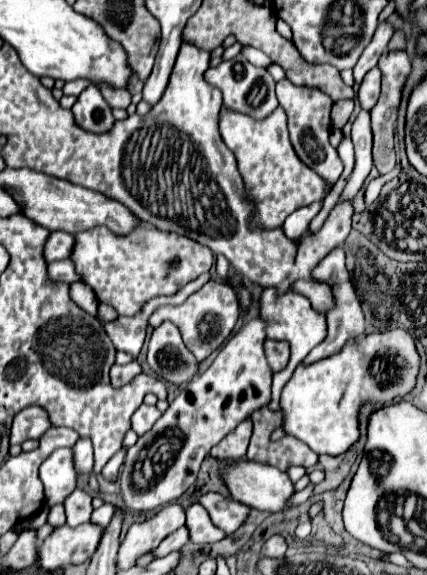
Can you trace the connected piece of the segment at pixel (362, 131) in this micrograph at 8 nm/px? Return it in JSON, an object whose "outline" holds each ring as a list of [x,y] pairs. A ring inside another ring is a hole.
{"outline":[[[362,112],[352,124],[352,142],[356,152],[356,164],[340,196],[340,202],[352,200],[356,196],[356,192],[362,188],[372,168],[372,130],[370,130],[370,116],[366,112]]]}

